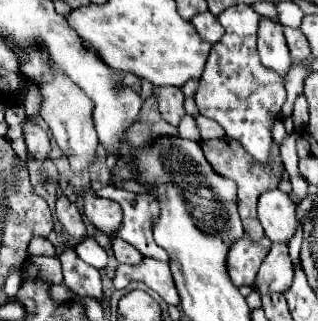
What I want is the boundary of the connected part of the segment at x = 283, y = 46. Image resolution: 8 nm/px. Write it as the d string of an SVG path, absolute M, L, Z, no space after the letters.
M261 18L261 30L259 30L259 56L261 64L281 76L291 66L291 56L287 50L287 42L283 36L283 26L277 22L271 22L269 18Z

